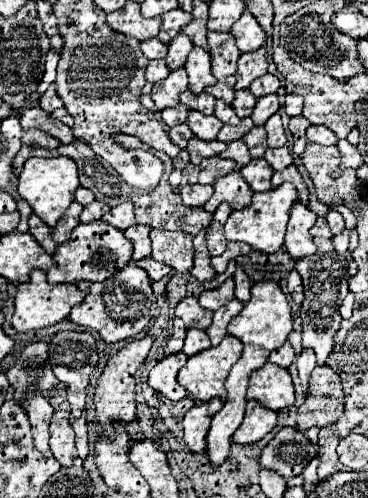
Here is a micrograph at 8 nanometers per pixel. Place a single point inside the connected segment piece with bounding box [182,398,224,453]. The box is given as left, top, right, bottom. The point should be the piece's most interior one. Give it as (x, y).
(196, 421)

